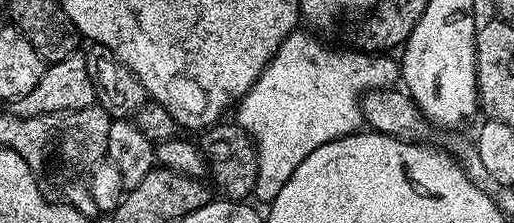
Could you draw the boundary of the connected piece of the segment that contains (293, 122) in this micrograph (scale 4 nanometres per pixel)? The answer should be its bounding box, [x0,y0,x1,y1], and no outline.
[237,29,401,205]

